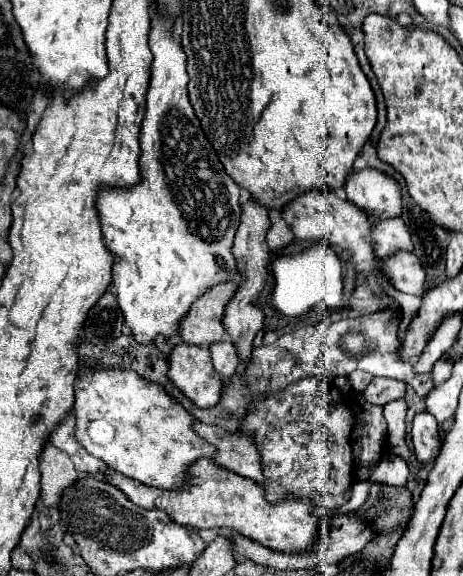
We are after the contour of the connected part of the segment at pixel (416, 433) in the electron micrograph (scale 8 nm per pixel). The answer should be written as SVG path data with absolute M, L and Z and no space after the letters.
M429 412L415 414L411 438L413 438L415 454L421 462L431 462L439 454L439 448L441 448L439 424Z

